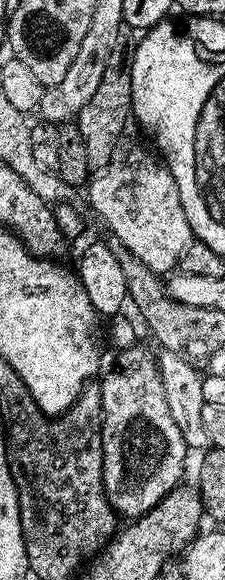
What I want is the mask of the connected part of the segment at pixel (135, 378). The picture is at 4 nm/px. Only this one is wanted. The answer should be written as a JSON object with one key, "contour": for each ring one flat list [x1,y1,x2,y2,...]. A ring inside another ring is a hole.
{"contour":[[132,347,118,354,115,369,104,372,103,390,97,393,101,410,101,443,103,444,103,490,107,502,120,518,138,519,153,507,162,503,180,484,183,468,187,465,189,447,181,435,181,427,173,423,169,415,169,403,165,403,165,391,159,378,159,363,154,352]]}

